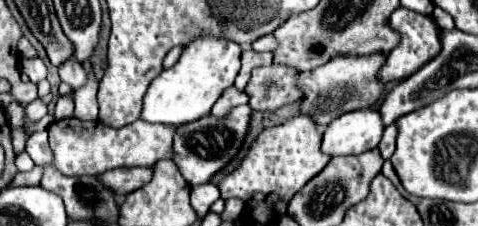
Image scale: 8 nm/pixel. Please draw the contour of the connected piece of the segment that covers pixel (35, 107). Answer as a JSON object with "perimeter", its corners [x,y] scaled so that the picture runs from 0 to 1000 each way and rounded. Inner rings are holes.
{"perimeter":[[[79,429],[69,451],[52,473],[52,500],[61,535],[75,540],[90,522],[100,500],[98,465]]]}

